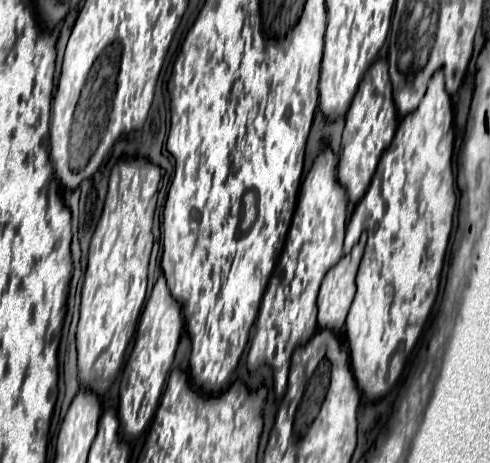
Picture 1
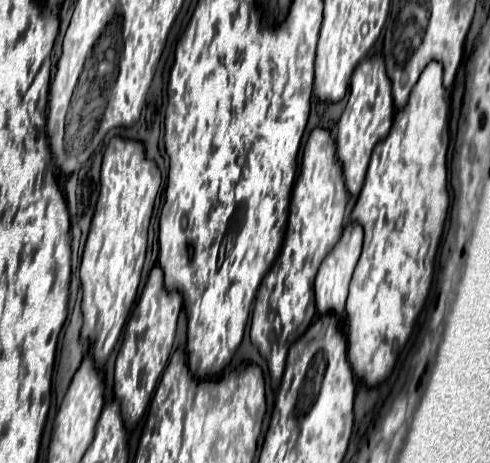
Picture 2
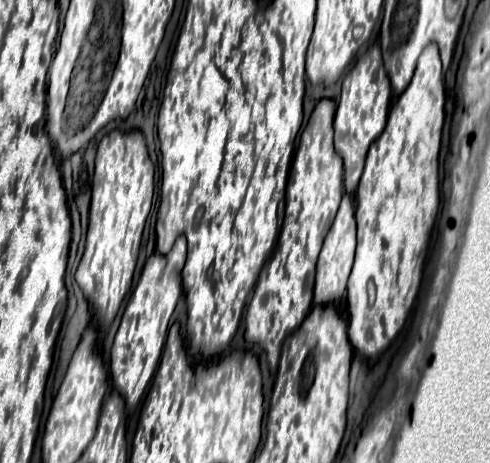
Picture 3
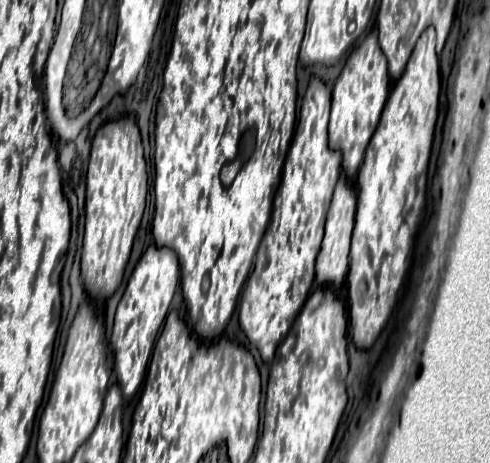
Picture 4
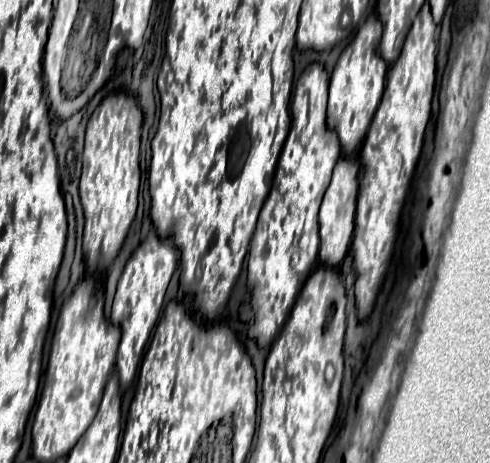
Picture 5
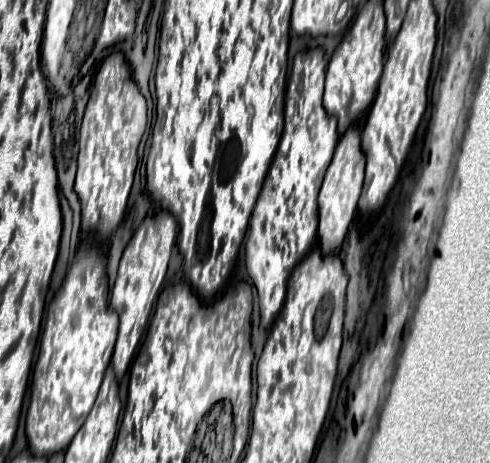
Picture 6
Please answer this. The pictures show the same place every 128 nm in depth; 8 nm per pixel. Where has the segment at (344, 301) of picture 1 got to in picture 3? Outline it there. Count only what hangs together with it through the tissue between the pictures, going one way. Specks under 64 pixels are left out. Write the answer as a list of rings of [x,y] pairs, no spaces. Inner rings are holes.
[[[344,194],[340,210],[336,214],[336,220],[324,240],[318,268],[316,268],[316,284],[314,284],[314,304],[336,304],[342,300],[346,292],[346,280],[350,276],[352,264],[354,264],[354,252],[356,252],[356,220],[354,220],[354,204],[348,194]]]

